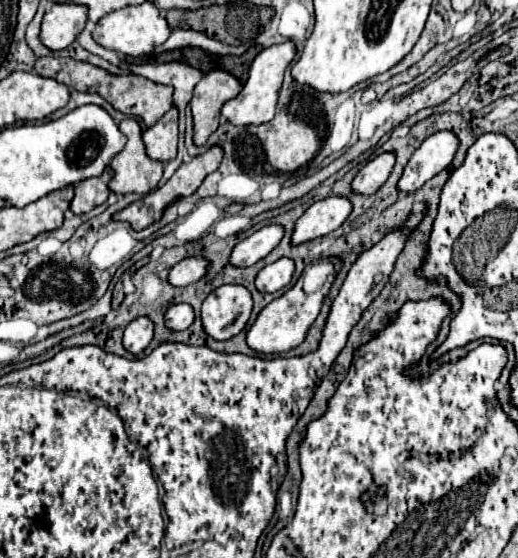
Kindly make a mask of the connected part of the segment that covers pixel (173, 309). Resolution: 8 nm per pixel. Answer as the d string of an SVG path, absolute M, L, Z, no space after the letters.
M174 304L166 312L166 326L170 330L186 330L194 322L194 310L190 304Z

